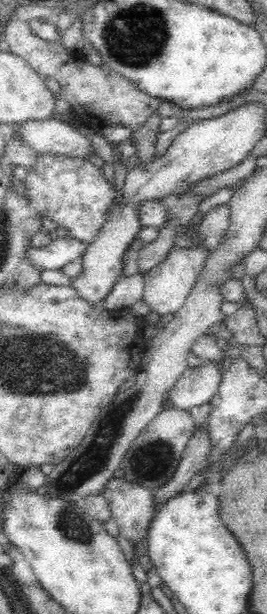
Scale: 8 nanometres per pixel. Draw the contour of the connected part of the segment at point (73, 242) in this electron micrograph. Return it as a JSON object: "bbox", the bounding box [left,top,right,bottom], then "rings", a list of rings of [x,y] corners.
{"bbox":[30,235,87,269],"rings":[[[67,235],[58,237],[39,249],[31,247],[30,255],[43,269],[62,269],[63,265],[79,260],[87,249],[87,242]]]}

